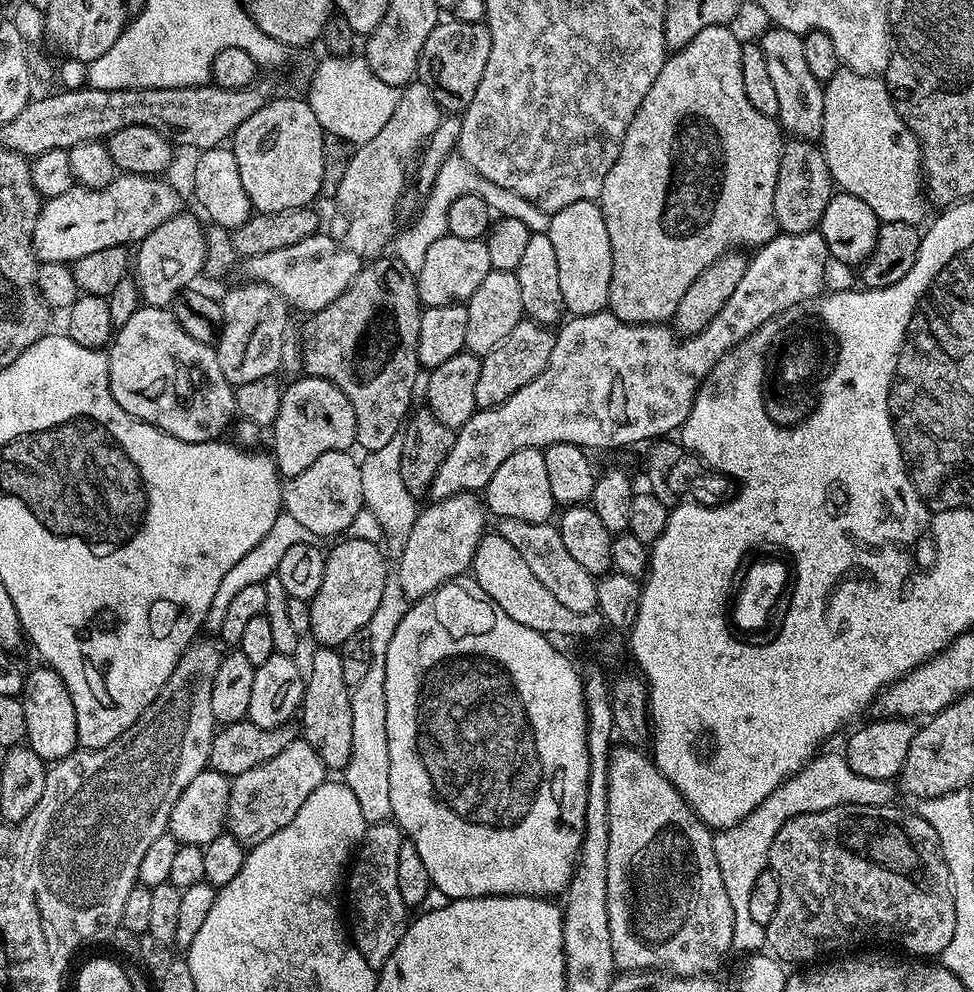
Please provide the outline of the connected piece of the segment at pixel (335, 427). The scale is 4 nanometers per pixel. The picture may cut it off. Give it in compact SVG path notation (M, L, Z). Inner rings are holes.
M301 375L301 380L284 388L284 397L278 406L278 418L272 423L270 435L272 435L271 455L276 462L276 468L281 477L298 477L304 470L312 467L322 454L331 451L349 451L356 444L356 415L354 406L338 386L334 386L328 380L317 376Z

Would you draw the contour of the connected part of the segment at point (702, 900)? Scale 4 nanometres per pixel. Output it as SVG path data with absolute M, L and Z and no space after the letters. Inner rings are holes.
M613 747L608 759L608 801L610 802L610 850L606 850L606 918L610 918L610 946L614 950L617 969L625 972L659 970L674 976L702 976L715 973L727 952L733 951L734 910L722 883L722 870L718 870L718 858L714 858L713 829L705 824L696 811L684 800L684 795L660 773L660 769L644 756L639 747Z

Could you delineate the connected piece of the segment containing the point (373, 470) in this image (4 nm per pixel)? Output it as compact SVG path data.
M403 437L391 439L381 449L367 453L361 459L363 507L377 518L381 531L380 544L384 557L397 562L404 554L410 533L420 511L417 497L414 497L403 485L401 460Z

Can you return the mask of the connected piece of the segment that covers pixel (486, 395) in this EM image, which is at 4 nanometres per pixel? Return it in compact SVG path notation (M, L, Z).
M527 318L520 320L505 340L494 350L487 352L480 361L482 375L478 377L478 386L474 389L477 409L498 406L506 402L510 394L518 394L522 386L534 382L534 378L538 378L538 374L546 370L546 362L550 362L555 341L556 332L551 327Z

